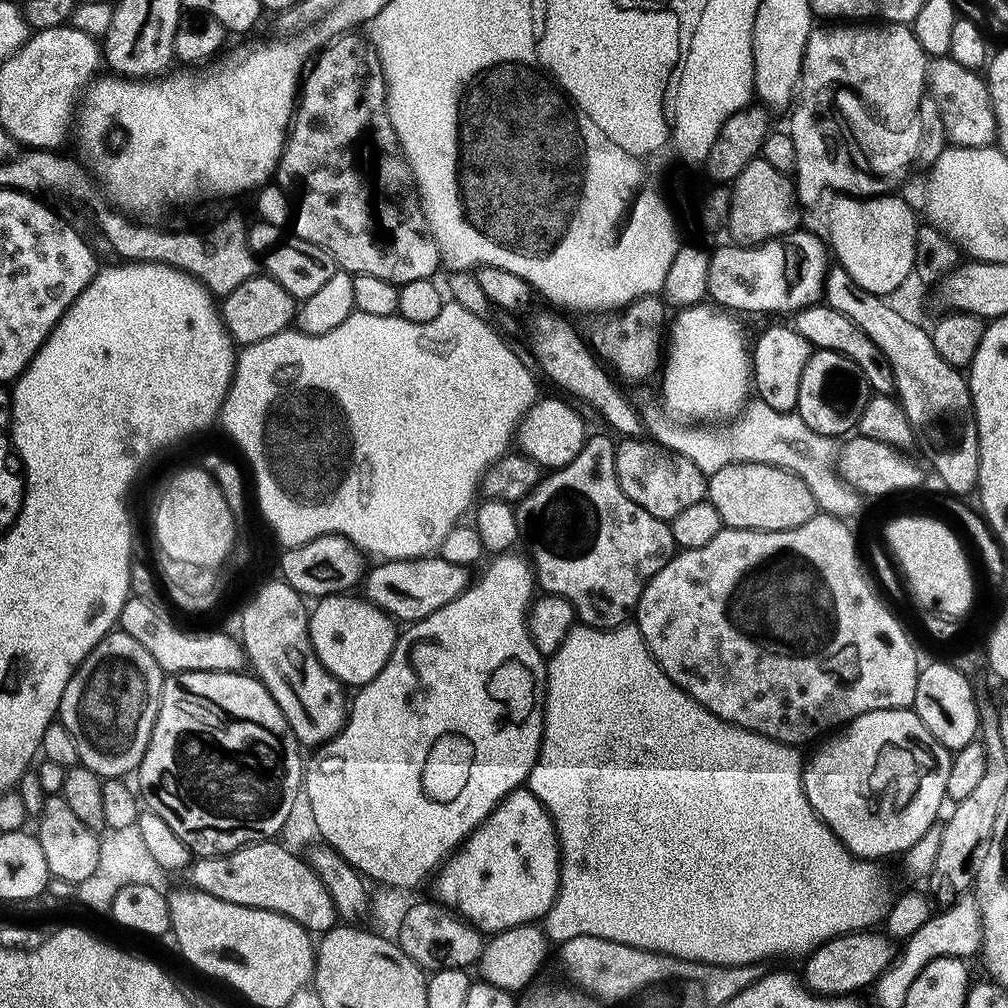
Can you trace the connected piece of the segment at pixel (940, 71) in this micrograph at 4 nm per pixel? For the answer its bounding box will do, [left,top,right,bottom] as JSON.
[930,56,996,148]

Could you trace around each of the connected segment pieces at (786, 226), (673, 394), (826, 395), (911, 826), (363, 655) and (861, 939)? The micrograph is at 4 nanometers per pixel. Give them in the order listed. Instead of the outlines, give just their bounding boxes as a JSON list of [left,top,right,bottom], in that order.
[[726,158,802,248],[660,302,750,422],[796,349,866,439],[803,708,953,862],[308,594,398,686],[802,930,894,996]]

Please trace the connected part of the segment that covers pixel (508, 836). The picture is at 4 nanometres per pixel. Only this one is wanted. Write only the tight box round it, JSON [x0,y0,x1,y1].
[434,786,560,934]

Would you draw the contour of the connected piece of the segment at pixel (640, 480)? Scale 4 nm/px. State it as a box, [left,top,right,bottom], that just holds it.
[616,438,708,522]

